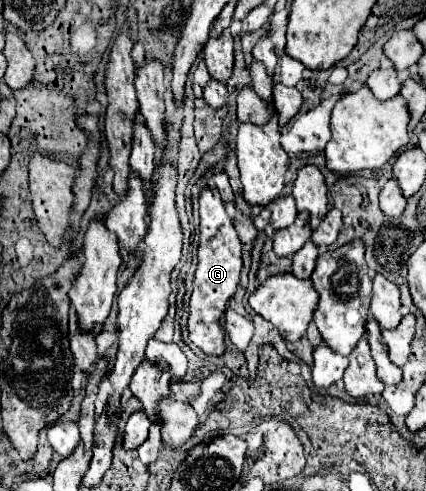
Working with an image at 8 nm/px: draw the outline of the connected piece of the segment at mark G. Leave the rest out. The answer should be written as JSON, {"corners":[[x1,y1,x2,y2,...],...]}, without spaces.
{"corners":[[219,171,215,175,211,175,207,179,207,185,215,187,221,193,221,197,217,195,217,191,213,191,209,187,203,189,201,197,199,197,201,239,199,239,199,249,197,249,197,271,195,271,195,279,193,279,193,293,191,293,191,299,189,299,187,331,189,331,189,339,203,353,223,355,225,343,223,343,223,327,219,325,219,319,225,313,227,301,235,295,243,261,241,261,241,243,239,243,237,231,235,231,235,227,233,227,233,223,227,217,225,207,223,207,223,201,235,199,227,173]]}

